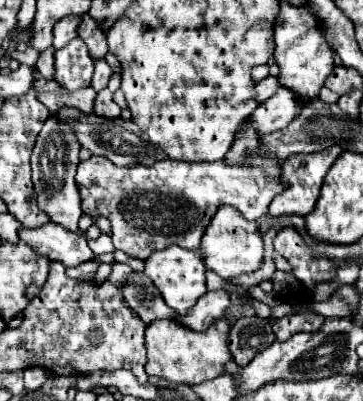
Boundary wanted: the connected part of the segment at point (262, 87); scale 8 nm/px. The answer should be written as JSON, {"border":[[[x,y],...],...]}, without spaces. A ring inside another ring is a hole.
{"border":[[[265,77],[263,81],[259,81],[257,85],[255,85],[255,99],[259,101],[259,103],[263,103],[265,99],[269,99],[273,93],[275,93],[275,89],[277,87],[281,87],[279,83],[277,83],[277,77]]]}

